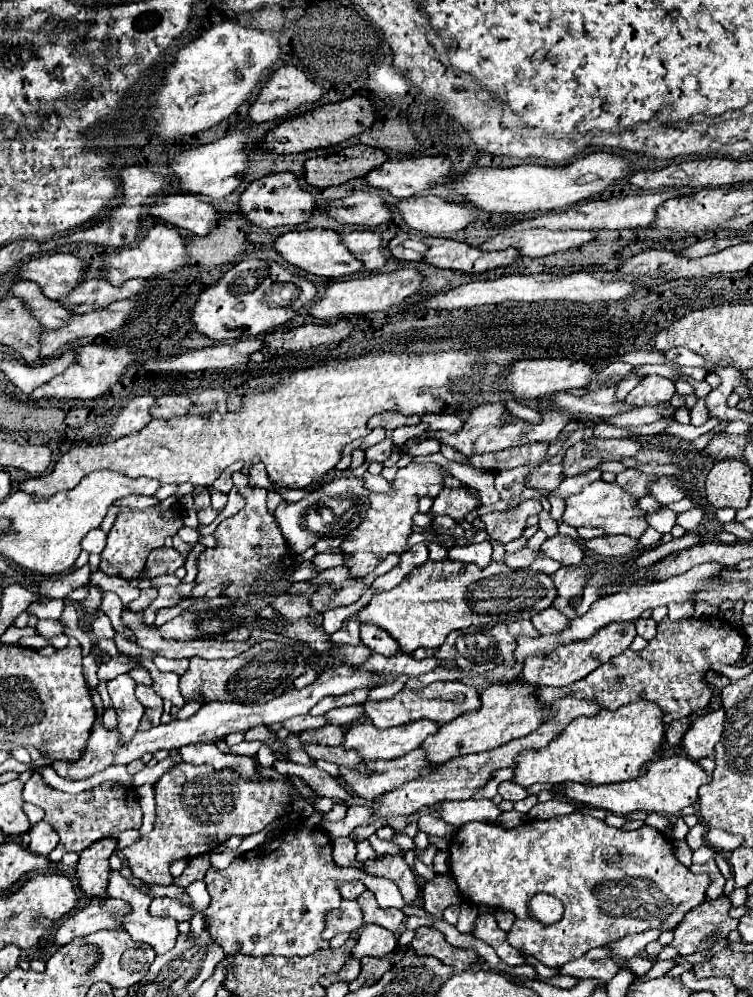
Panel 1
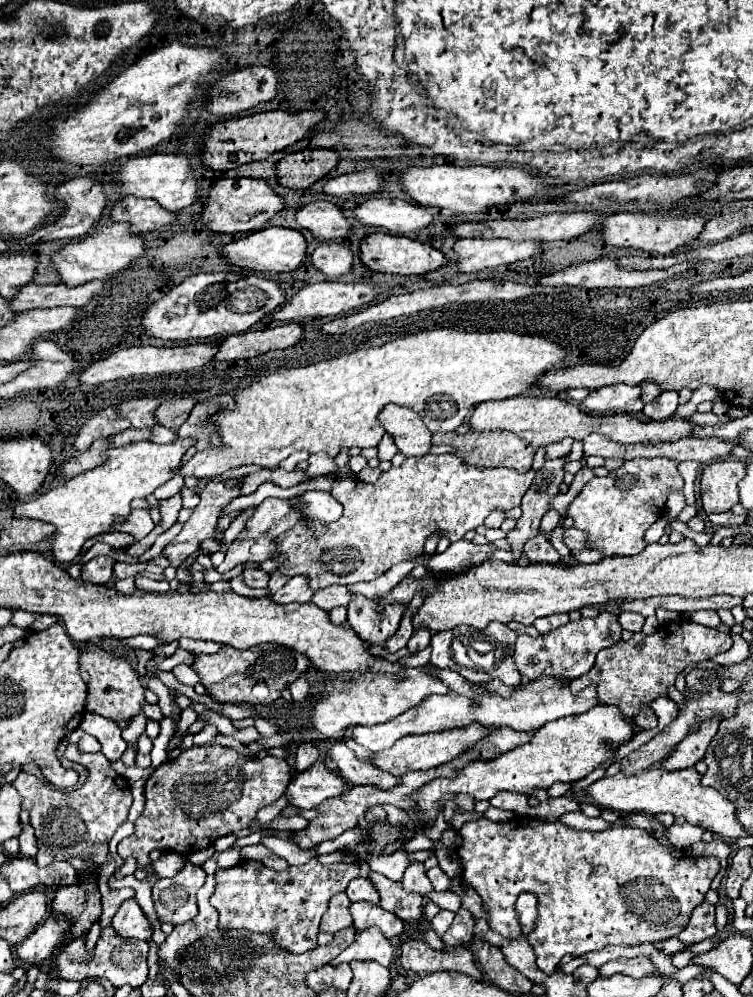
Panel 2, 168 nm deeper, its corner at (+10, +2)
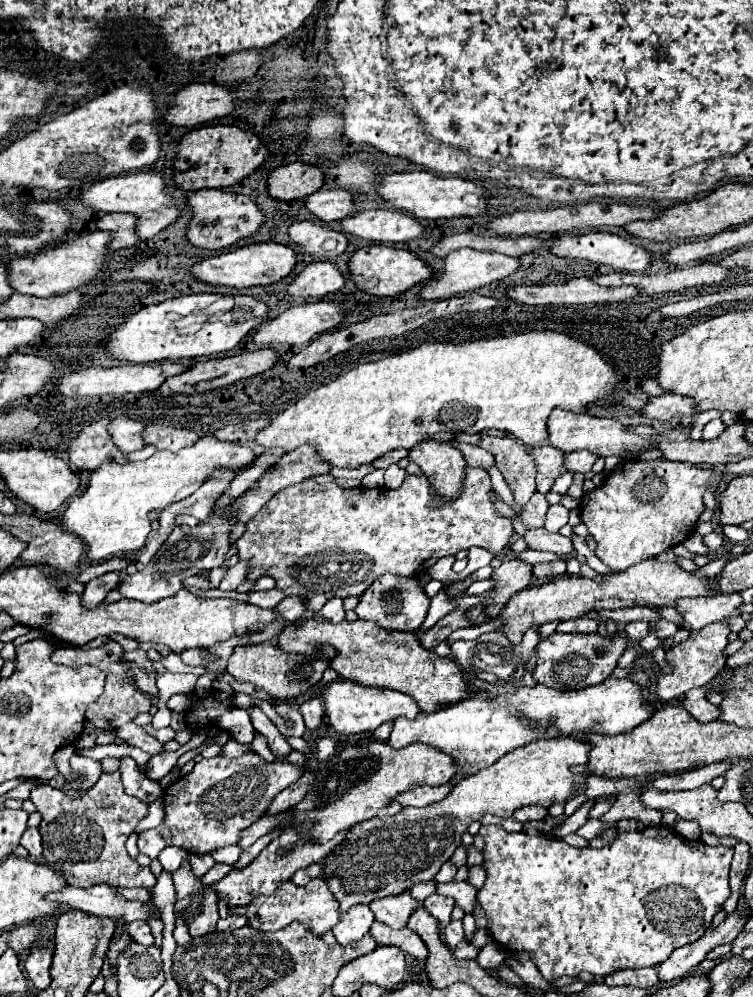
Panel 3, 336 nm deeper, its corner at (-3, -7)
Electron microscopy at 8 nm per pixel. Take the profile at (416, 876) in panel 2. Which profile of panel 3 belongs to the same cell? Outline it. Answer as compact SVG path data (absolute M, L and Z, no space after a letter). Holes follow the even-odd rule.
M434 893L434 895L430 895L426 901L424 901L424 907L426 907L426 911L438 921L438 925L444 929L452 919L450 919L450 915L452 915L452 909L454 909L454 899L450 899L450 897L444 897L444 895L438 895L438 893Z

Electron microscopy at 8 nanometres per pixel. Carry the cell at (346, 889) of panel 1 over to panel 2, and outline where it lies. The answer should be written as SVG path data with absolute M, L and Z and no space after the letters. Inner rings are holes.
M355 878L349 882L345 894L349 896L351 902L359 902L359 900L367 900L373 904L379 904L379 894L373 888L373 884L369 882L369 878Z

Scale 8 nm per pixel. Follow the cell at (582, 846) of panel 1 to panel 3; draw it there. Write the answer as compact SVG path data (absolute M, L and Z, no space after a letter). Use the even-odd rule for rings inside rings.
M486 825L480 835L486 841L484 869L488 877L478 891L478 903L486 911L488 931L504 949L530 953L530 959L548 981L562 975L578 977L582 971L604 979L620 969L660 965L674 949L700 939L730 895L728 871L734 849L688 841L664 825L634 833L618 831L614 841L602 849L576 849L562 839L508 833L500 825ZM666 885L682 885L682 889L660 889Z

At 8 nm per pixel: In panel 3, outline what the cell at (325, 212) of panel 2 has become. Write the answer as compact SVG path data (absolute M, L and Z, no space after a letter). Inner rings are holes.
M302 221L302 223L294 223L288 229L288 235L292 239L292 243L296 243L302 253L312 255L316 259L334 259L338 255L344 253L348 241L344 233L338 231L330 231L326 227L322 227L320 223L312 223L312 221ZM326 239L334 239L336 241L336 249L334 251L324 251L322 243Z

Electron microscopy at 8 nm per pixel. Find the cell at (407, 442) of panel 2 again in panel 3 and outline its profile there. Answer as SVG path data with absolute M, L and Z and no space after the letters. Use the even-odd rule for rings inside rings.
M422 441L408 453L408 459L420 465L422 473L428 477L428 483L434 491L430 509L436 509L442 503L450 503L460 497L466 465L464 457L460 457L460 451L452 449L450 443Z

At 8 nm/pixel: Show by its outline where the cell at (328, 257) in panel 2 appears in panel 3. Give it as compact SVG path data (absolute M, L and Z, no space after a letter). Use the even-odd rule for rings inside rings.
M316 261L304 267L294 281L286 287L286 293L294 299L326 297L344 287L344 275L336 269L334 263Z

